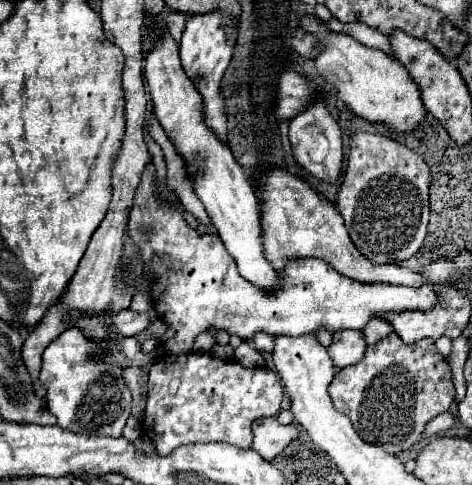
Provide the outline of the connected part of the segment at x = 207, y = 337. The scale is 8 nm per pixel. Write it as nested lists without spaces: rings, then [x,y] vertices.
[[[202,333],[198,339],[196,339],[196,345],[194,345],[194,351],[200,351],[200,353],[208,353],[216,343],[216,337],[212,333]]]

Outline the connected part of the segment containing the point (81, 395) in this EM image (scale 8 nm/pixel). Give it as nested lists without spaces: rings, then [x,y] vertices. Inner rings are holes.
[[[78,329],[64,331],[52,341],[42,355],[40,383],[46,387],[46,405],[56,415],[58,425],[70,431],[82,431],[88,435],[122,435],[126,419],[130,417],[132,395],[122,377],[120,365],[104,363],[92,357],[100,343],[88,341]],[[96,429],[96,431],[86,431]]]

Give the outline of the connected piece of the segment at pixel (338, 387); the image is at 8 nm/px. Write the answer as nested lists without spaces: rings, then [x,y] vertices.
[[[390,333],[388,337],[374,345],[368,345],[360,363],[350,365],[336,373],[328,391],[336,409],[350,417],[354,429],[358,431],[358,435],[362,435],[362,439],[394,455],[410,449],[422,437],[426,423],[432,421],[436,415],[448,411],[450,405],[454,403],[452,371],[446,359],[438,353],[434,339],[422,339],[420,343],[408,345],[394,333]]]

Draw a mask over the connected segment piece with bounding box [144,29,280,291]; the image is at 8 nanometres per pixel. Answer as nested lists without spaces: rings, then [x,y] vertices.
[[[168,29],[162,31],[160,39],[156,39],[152,51],[148,53],[144,61],[144,77],[148,81],[150,95],[154,101],[154,113],[168,137],[172,139],[176,151],[192,167],[200,167],[194,181],[194,191],[198,199],[204,203],[208,215],[212,217],[212,223],[218,229],[218,235],[226,245],[228,253],[236,259],[238,273],[262,291],[276,291],[280,287],[280,277],[264,257],[262,219],[256,195],[242,167],[236,163],[232,151],[226,145],[222,145],[220,139],[204,125],[202,99],[194,89],[192,81],[182,71],[178,45]]]

